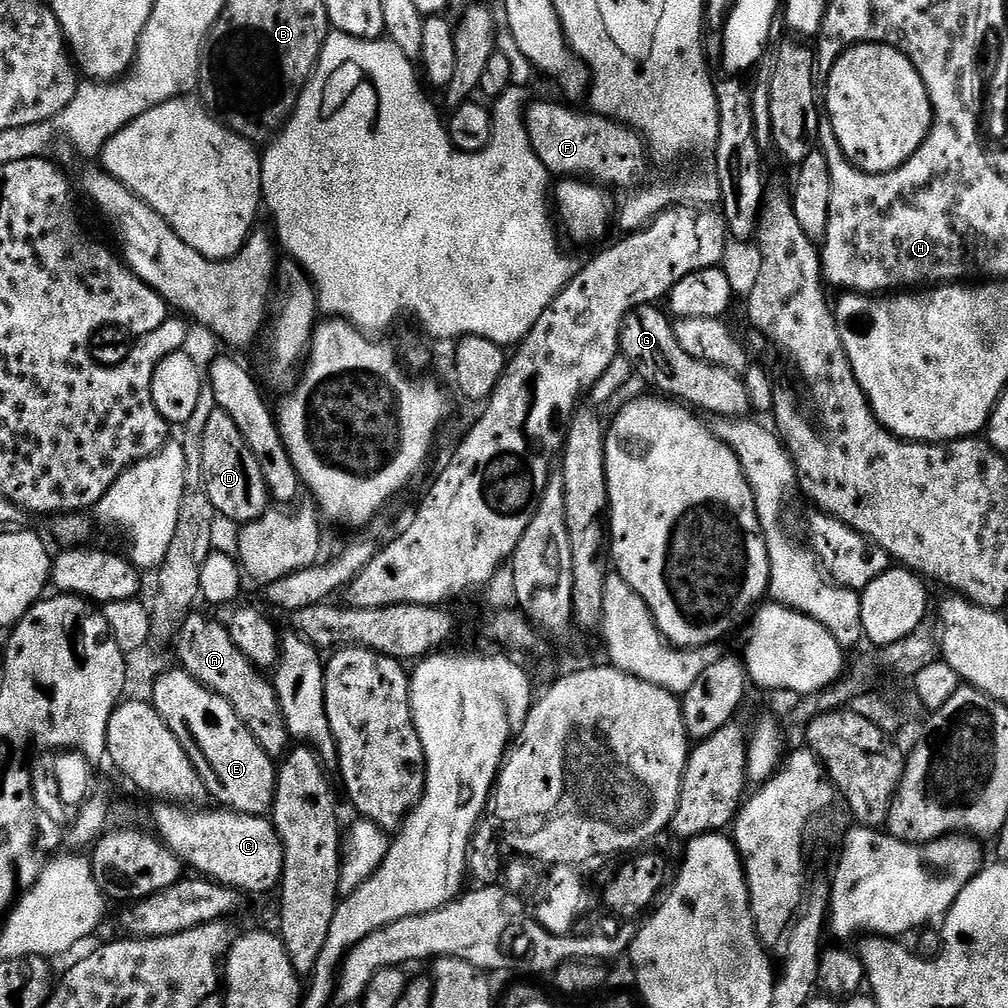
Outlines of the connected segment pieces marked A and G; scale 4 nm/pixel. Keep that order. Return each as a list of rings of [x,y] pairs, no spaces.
[[[189,615],[180,624],[174,637],[176,656],[180,659],[179,667],[194,677],[201,686],[230,702],[239,720],[247,726],[247,730],[258,742],[258,746],[268,744],[268,748],[263,750],[264,753],[273,758],[283,757],[286,752],[284,743],[289,743],[290,737],[280,713],[273,681],[269,677],[267,680],[264,677],[267,675],[250,663],[246,654],[238,650],[238,646],[234,646],[232,636],[223,623],[196,615]]]
[[[656,306],[635,308],[620,327],[618,352],[628,360],[633,373],[637,377],[640,375],[650,387],[657,388],[660,391],[657,393],[677,401],[685,400],[680,402],[689,409],[701,408],[712,416],[720,416],[716,418],[747,417],[750,412],[750,397],[745,381],[741,377],[739,380],[735,371],[719,368],[716,364],[707,364],[705,360],[686,354],[674,338],[673,321],[658,309]]]

